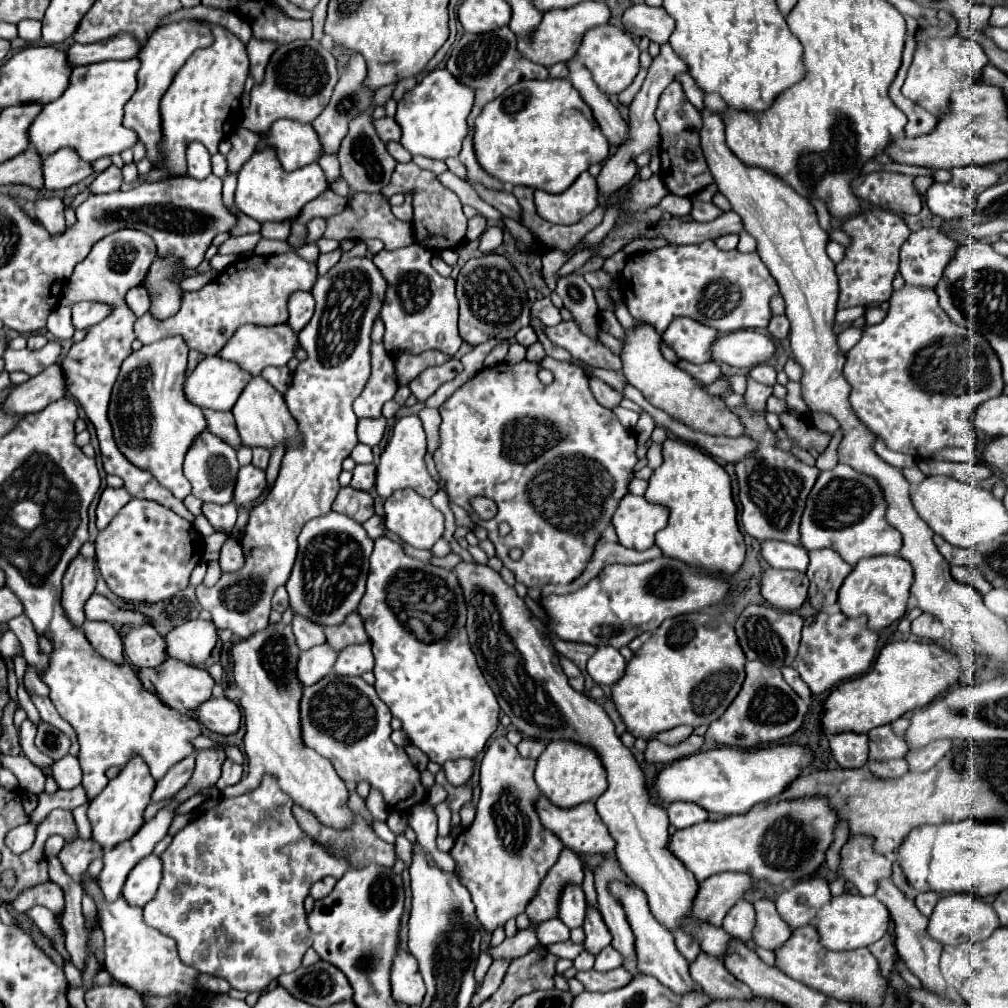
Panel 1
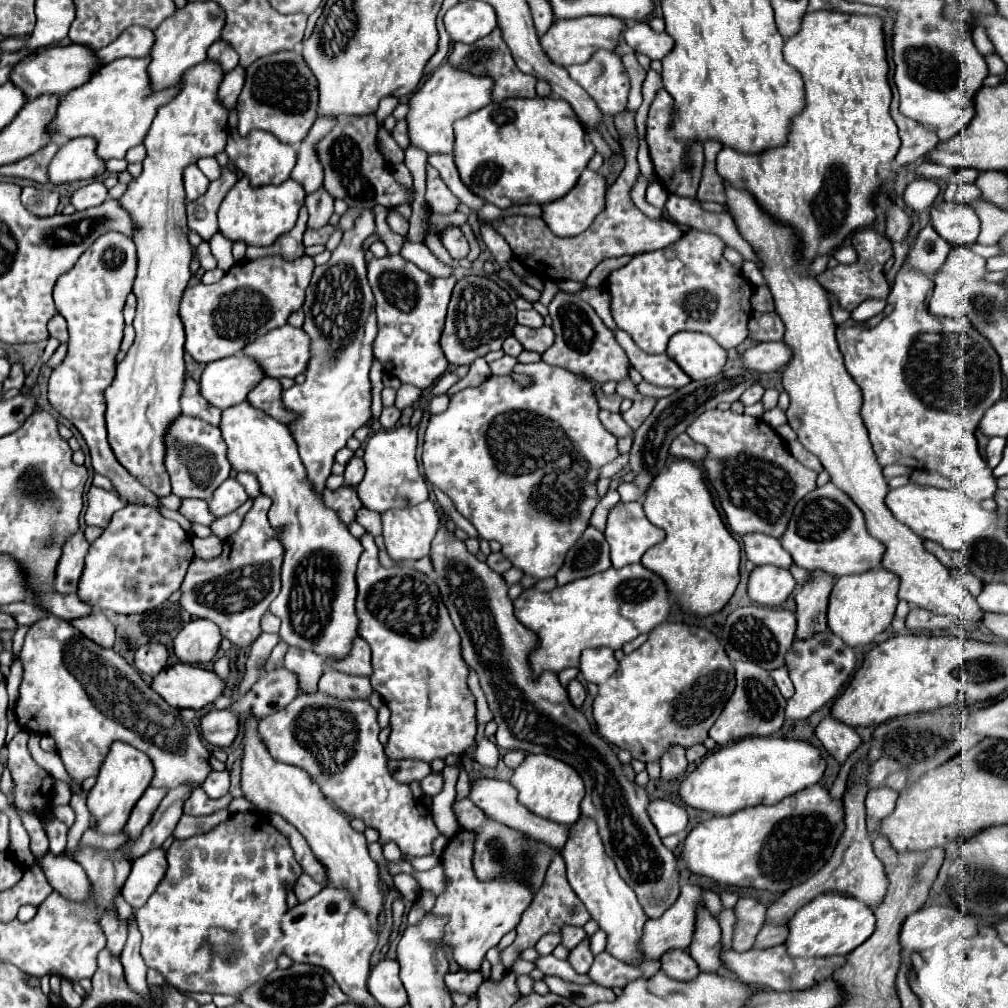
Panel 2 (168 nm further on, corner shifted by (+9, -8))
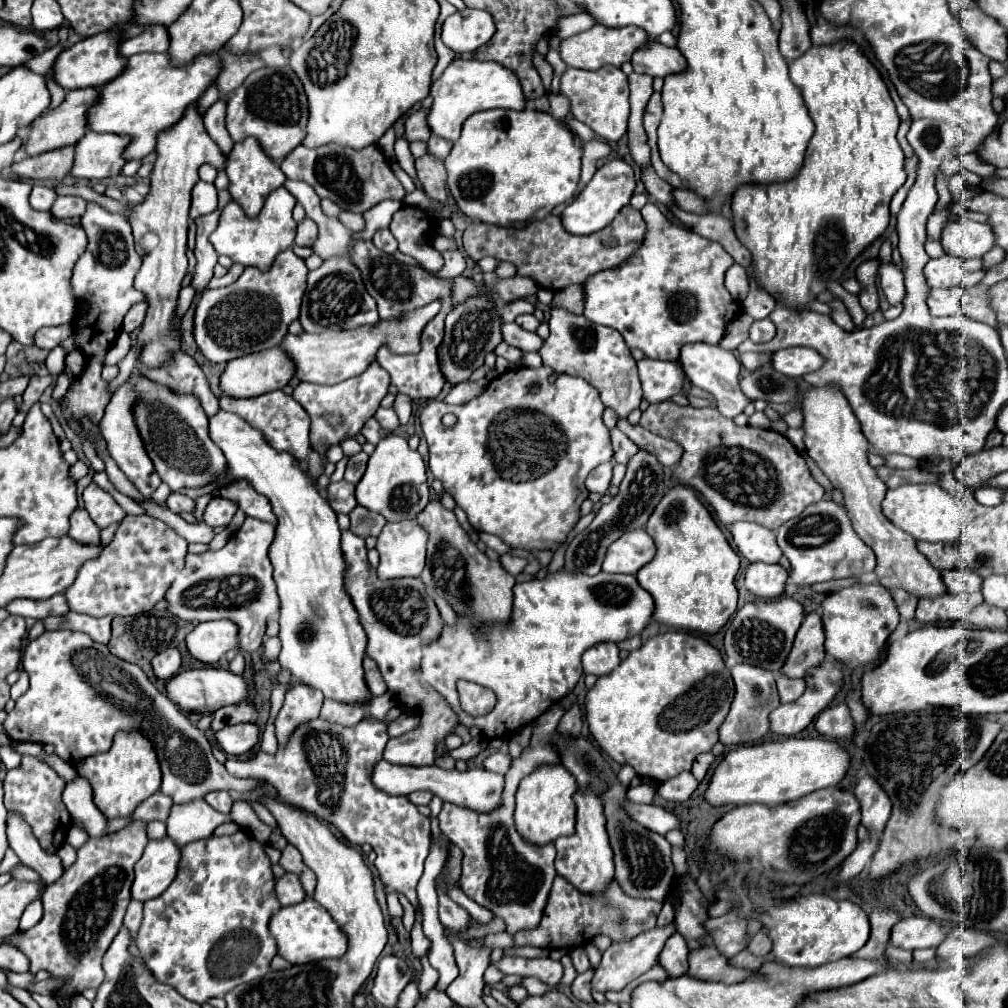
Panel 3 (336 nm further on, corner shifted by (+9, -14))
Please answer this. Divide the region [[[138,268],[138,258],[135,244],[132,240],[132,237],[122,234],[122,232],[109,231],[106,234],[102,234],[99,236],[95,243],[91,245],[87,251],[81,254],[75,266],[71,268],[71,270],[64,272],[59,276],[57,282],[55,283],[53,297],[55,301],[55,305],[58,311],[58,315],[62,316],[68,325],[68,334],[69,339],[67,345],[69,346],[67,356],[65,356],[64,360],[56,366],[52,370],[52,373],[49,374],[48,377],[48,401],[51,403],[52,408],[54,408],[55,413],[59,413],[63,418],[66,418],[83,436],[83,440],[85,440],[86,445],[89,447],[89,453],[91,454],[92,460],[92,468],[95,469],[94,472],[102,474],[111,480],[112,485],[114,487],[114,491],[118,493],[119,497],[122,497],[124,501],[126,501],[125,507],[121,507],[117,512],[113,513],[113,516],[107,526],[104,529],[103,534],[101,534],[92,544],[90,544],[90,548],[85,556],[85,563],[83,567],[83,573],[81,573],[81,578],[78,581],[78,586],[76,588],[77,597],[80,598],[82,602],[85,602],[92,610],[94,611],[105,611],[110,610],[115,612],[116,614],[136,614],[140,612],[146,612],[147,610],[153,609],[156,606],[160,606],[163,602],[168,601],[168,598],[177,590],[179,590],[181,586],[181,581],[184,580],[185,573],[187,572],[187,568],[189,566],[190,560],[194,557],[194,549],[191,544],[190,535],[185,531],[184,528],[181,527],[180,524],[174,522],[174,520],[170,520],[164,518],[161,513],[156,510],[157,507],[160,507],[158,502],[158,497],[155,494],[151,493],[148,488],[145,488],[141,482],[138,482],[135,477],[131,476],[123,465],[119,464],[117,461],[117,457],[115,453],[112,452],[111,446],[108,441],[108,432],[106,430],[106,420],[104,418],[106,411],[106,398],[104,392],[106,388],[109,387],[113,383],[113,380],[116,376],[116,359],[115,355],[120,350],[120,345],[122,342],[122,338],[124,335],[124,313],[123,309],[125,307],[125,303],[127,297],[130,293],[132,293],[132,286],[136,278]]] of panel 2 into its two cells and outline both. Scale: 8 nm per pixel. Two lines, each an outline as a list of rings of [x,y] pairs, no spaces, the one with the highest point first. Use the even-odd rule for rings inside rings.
[[[109,231],[99,236],[87,251],[81,254],[71,270],[59,276],[53,297],[58,311],[68,325],[67,356],[48,377],[48,401],[83,436],[91,454],[94,472],[111,480],[114,491],[126,503],[160,507],[158,497],[131,476],[119,464],[112,452],[106,430],[106,398],[104,392],[116,376],[115,355],[120,350],[124,335],[123,309],[132,293],[138,258],[132,237],[122,232]]]
[[[126,503],[113,516],[85,556],[83,573],[76,588],[77,597],[94,611],[110,610],[116,614],[136,614],[160,606],[181,586],[194,549],[190,535],[180,524],[164,518],[156,508]]]

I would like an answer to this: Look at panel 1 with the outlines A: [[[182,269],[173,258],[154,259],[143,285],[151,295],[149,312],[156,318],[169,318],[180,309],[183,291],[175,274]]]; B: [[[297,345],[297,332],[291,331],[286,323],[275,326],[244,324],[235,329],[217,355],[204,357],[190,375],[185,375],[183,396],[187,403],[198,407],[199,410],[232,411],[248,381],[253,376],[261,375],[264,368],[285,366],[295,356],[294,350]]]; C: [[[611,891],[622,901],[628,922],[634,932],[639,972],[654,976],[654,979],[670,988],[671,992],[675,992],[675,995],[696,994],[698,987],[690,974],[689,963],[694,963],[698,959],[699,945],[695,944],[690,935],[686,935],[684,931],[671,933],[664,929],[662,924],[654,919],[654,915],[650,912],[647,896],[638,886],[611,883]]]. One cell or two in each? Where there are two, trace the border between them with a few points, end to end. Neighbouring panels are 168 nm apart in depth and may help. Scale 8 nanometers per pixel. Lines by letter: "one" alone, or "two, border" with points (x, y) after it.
A: one
B: two, border (216, 355), (235, 363), (252, 377)
C: two, border (673, 933), (675, 947), (688, 963)

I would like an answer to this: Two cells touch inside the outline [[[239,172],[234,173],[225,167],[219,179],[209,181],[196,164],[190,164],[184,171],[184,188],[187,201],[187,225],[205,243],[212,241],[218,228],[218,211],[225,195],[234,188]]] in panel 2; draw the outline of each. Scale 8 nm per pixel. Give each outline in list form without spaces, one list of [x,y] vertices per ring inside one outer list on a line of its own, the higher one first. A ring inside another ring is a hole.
[[[190,164],[184,171],[184,188],[186,201],[194,202],[207,192],[211,181],[196,164]]]
[[[225,167],[222,168],[222,176],[211,181],[207,192],[194,202],[187,202],[187,225],[194,230],[205,243],[212,241],[218,228],[218,211],[225,195],[234,188],[239,172],[234,173]]]

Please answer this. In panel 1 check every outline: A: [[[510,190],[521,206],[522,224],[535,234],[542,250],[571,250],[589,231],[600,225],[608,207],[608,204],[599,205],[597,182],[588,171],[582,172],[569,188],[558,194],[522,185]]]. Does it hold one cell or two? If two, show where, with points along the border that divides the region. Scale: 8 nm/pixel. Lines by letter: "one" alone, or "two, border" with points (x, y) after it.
A: two, border (535, 189), (532, 196), (536, 212), (554, 224), (568, 224), (578, 221), (598, 206)

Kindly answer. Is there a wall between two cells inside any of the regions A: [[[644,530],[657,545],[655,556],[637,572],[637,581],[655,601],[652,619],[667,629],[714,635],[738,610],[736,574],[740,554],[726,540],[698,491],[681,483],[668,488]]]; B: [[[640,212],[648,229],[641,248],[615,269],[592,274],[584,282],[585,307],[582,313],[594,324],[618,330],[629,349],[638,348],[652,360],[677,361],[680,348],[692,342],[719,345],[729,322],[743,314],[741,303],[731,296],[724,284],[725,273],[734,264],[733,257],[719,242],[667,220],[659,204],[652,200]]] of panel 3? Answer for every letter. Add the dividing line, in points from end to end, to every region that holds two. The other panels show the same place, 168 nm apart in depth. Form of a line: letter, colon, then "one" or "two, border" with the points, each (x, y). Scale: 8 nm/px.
A: one
B: one

